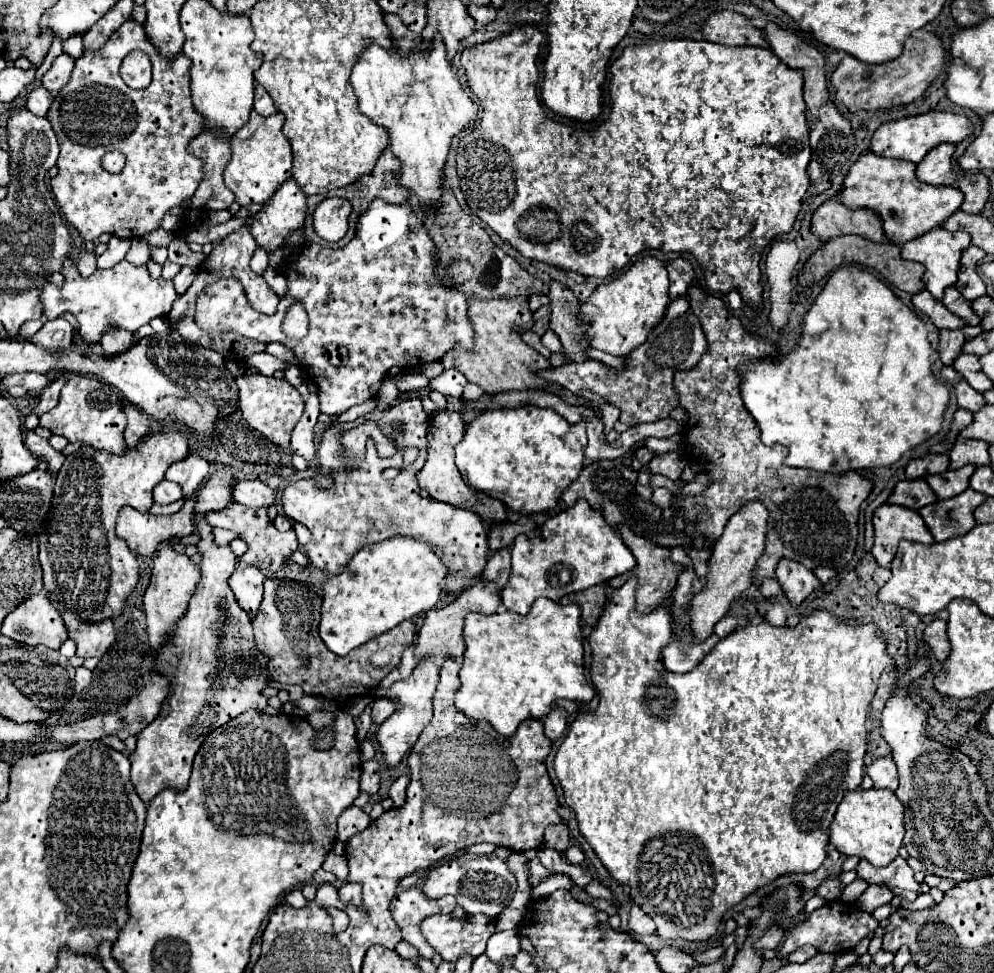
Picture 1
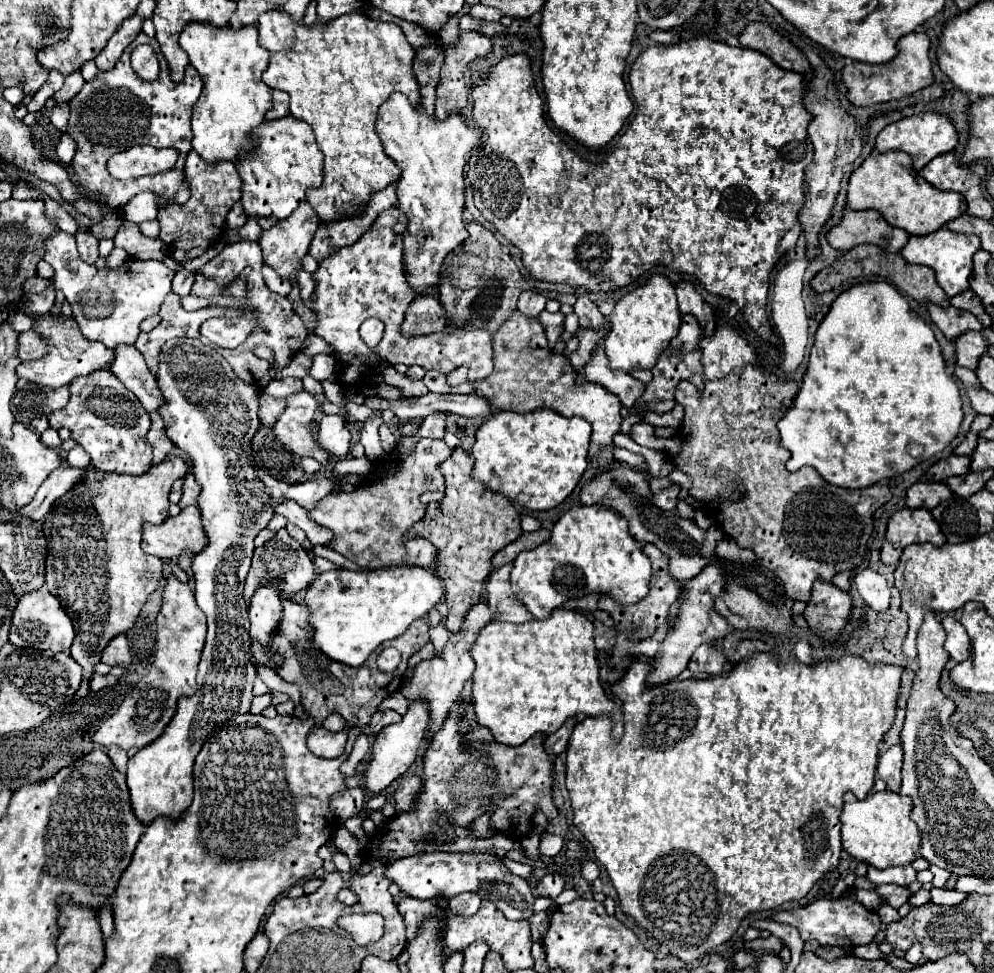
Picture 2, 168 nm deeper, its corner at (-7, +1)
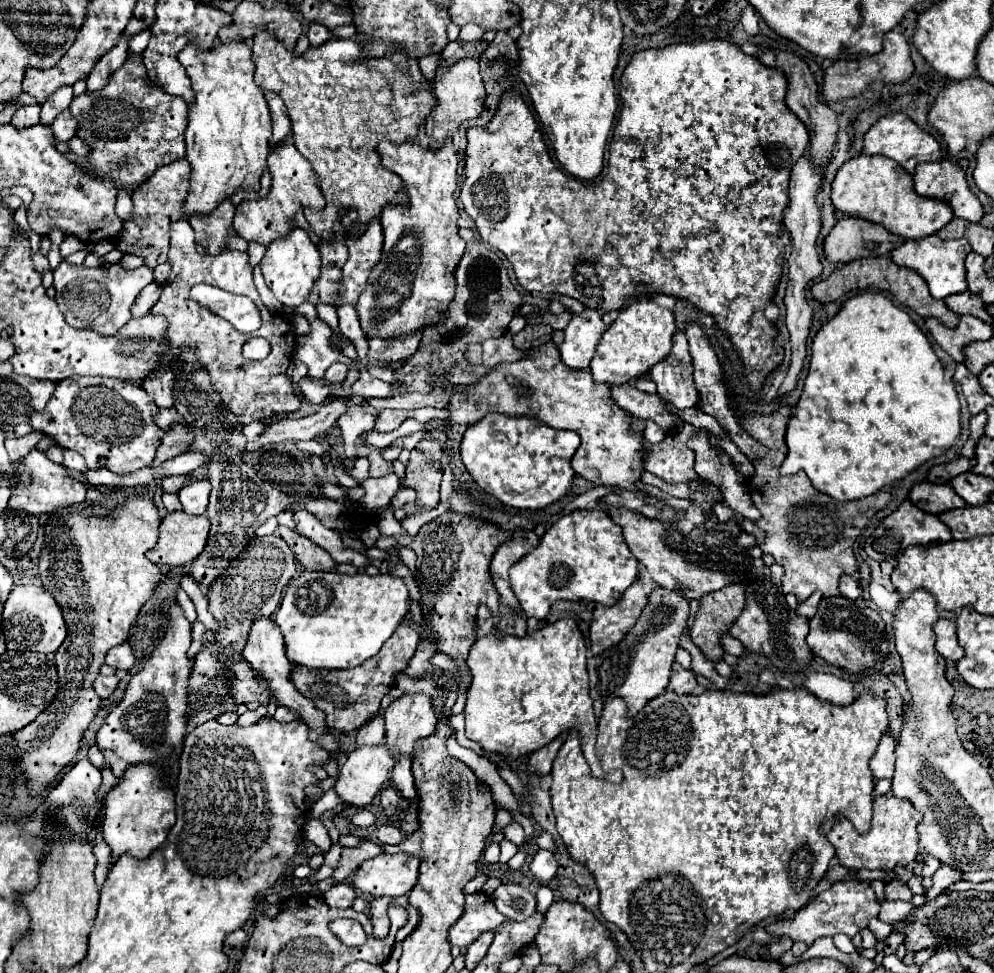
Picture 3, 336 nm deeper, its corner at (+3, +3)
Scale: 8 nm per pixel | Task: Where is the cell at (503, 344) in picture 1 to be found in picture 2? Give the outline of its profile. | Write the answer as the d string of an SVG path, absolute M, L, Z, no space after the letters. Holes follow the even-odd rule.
M514 311L514 315L494 335L494 371L486 379L474 383L474 395L488 399L496 411L530 413L534 409L552 409L564 417L586 419L592 425L592 443L588 457L596 469L606 469L616 463L612 437L620 433L622 405L616 395L602 389L600 383L582 379L578 385L576 375L578 373L562 353L556 355L548 349L548 339L538 319Z

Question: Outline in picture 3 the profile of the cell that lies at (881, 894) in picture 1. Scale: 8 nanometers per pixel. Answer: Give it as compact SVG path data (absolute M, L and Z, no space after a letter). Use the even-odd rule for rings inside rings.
M896 879L890 881L890 883L886 883L884 895L886 895L886 899L890 899L890 901L912 901L910 889L908 889L904 883L896 881Z

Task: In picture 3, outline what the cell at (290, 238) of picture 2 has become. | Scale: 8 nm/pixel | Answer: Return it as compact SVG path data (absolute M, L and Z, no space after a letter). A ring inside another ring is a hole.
M294 227L288 235L278 237L266 245L260 269L266 279L266 285L272 289L276 299L284 303L286 317L290 317L290 311L306 301L308 289L312 289L312 281L316 281L316 277L320 275L320 253L316 251L316 245L310 241L308 233L300 227Z

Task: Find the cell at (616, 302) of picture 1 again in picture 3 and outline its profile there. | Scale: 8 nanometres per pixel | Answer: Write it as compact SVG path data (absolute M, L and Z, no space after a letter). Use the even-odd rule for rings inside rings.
M638 297L632 303L628 303L626 307L622 307L618 311L618 317L612 321L612 325L604 331L600 343L596 345L596 353L592 357L590 363L590 371L596 383L608 383L608 385L622 385L622 383L632 383L634 379L638 379L640 375L648 373L648 369L656 363L662 361L670 349L672 349L672 335L676 331L676 323L674 323L674 315L668 307L658 305L654 299L650 297Z

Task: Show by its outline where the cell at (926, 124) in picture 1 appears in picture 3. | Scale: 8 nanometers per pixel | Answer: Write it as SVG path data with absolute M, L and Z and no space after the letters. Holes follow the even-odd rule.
M892 113L888 117L882 117L878 123L874 123L868 133L864 135L864 153L868 155L884 155L894 159L900 167L904 167L908 173L914 173L914 167L924 161L940 161L942 149L940 143L920 129L908 115L904 113Z

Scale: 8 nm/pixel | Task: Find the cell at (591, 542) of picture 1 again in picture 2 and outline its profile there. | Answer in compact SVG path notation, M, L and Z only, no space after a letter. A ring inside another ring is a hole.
M580 505L580 507L572 507L568 513L564 513L558 519L558 523L552 529L550 541L546 541L544 545L532 551L522 551L514 559L510 581L516 597L528 607L534 619L546 619L550 617L550 611L560 607L564 601L588 593L606 593L620 605L634 605L646 597L650 575L652 575L650 559L642 553L640 543L630 537L626 519L606 507Z

